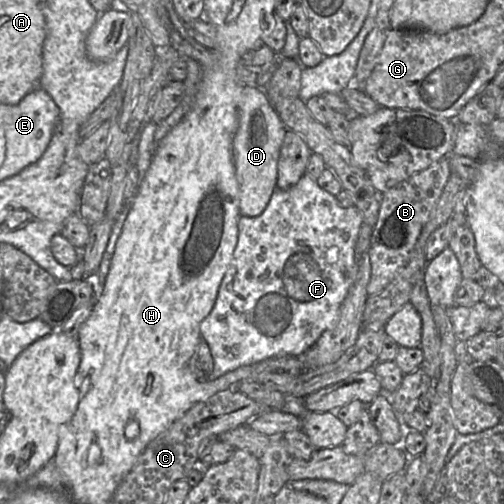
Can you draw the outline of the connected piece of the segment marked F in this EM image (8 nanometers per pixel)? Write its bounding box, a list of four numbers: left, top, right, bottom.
[199,171,362,381]

